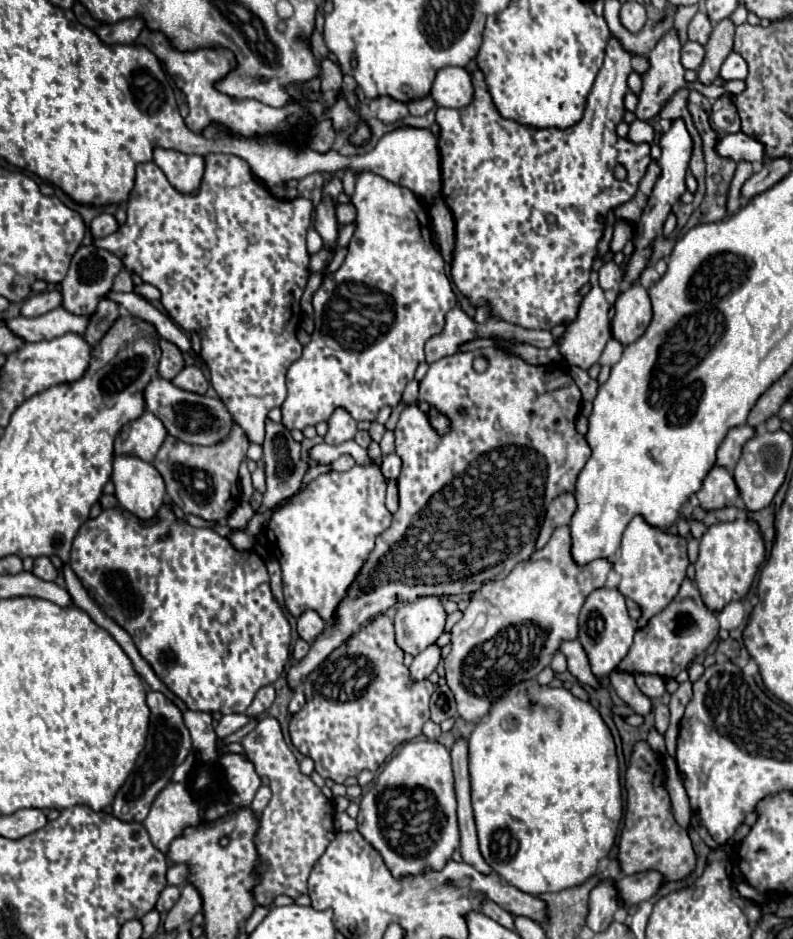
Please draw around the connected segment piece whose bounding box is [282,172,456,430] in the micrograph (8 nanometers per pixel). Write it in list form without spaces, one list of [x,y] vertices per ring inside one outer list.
[[[360,172],[358,180],[356,180],[356,190],[352,194],[352,204],[356,206],[358,210],[358,216],[356,216],[356,222],[358,222],[358,228],[350,240],[350,246],[348,246],[348,254],[346,254],[346,260],[344,264],[334,272],[334,274],[328,274],[324,276],[320,288],[314,292],[314,298],[312,298],[312,306],[314,306],[314,332],[310,336],[310,342],[304,346],[302,350],[302,356],[288,368],[288,376],[286,376],[286,384],[288,384],[288,398],[286,402],[282,404],[282,424],[292,430],[302,430],[304,426],[316,426],[318,422],[322,420],[328,420],[330,414],[342,406],[346,408],[354,420],[376,420],[378,416],[378,410],[382,406],[396,406],[402,398],[402,392],[404,392],[404,386],[414,380],[414,372],[416,372],[416,366],[420,362],[424,362],[424,344],[428,338],[436,336],[442,332],[444,328],[444,316],[448,310],[452,310],[456,306],[456,296],[454,296],[454,290],[452,290],[452,284],[450,280],[446,278],[444,274],[444,258],[442,254],[436,250],[434,242],[432,242],[432,228],[430,228],[430,218],[424,210],[424,206],[420,204],[420,200],[410,192],[410,190],[404,190],[404,186],[396,186],[392,182],[388,182],[386,178],[380,178],[380,176],[372,176],[370,172]]]

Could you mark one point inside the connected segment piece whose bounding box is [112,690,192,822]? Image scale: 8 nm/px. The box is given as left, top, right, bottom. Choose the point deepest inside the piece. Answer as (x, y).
(168, 744)

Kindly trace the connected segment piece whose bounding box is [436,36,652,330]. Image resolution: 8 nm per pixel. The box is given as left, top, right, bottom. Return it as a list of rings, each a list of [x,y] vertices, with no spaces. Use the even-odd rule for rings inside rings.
[[[610,36],[608,38],[608,46],[606,46],[606,58],[604,58],[604,66],[600,68],[600,74],[596,76],[596,82],[592,86],[592,92],[588,96],[588,104],[586,104],[586,116],[582,116],[582,120],[578,124],[574,124],[572,128],[566,130],[556,130],[556,128],[546,128],[546,130],[536,130],[536,128],[528,128],[522,124],[516,124],[512,120],[504,120],[494,104],[490,102],[490,92],[484,84],[484,74],[478,68],[470,68],[472,74],[472,86],[474,86],[474,96],[472,102],[464,108],[438,108],[436,110],[436,122],[440,126],[440,136],[438,136],[438,148],[440,148],[440,158],[442,158],[442,198],[448,204],[448,208],[452,210],[454,222],[456,222],[456,242],[454,242],[454,258],[452,258],[452,282],[458,288],[458,292],[462,296],[466,296],[466,300],[480,308],[480,306],[488,306],[490,308],[490,318],[502,318],[510,324],[522,326],[522,328],[536,328],[536,330],[552,330],[558,324],[572,324],[576,320],[578,314],[578,306],[582,302],[582,296],[578,294],[580,288],[584,284],[588,284],[590,280],[590,272],[592,272],[592,264],[594,258],[598,254],[598,242],[604,236],[604,224],[600,222],[600,218],[606,218],[606,214],[610,210],[614,210],[616,206],[622,206],[624,202],[630,202],[638,190],[638,182],[642,180],[642,176],[646,174],[646,168],[650,164],[650,144],[634,144],[628,138],[620,138],[616,134],[616,126],[622,122],[624,118],[624,96],[628,92],[628,76],[632,72],[636,74],[644,74],[648,70],[648,58],[646,56],[636,56],[630,54],[628,50],[624,50],[624,46],[620,44],[618,38]],[[616,164],[624,164],[628,170],[628,178],[626,180],[616,180],[614,178],[614,166]]]

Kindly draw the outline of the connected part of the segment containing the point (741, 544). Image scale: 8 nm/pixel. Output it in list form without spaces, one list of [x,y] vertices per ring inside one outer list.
[[[734,520],[734,522],[718,522],[708,526],[704,536],[700,538],[700,552],[696,560],[696,586],[704,596],[704,604],[718,612],[732,600],[742,600],[766,558],[764,540],[760,536],[760,528],[754,520]]]

